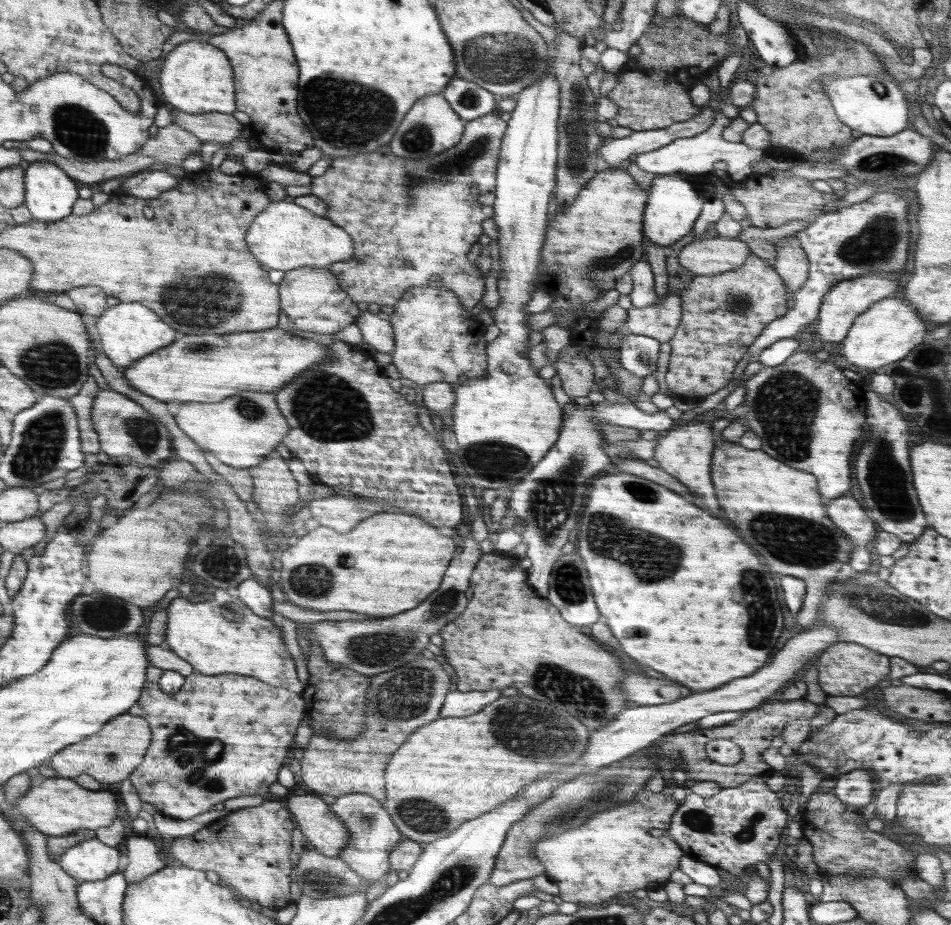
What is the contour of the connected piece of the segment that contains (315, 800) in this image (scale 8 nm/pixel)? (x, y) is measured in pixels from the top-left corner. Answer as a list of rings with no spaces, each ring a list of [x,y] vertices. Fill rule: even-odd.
[[[319,794],[288,795],[286,808],[300,826],[305,843],[323,856],[335,858],[350,841],[350,833],[341,818],[324,803]]]

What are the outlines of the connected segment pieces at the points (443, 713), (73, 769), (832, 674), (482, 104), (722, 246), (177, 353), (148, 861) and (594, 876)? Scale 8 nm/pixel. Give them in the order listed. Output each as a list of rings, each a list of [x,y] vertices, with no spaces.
[[[452,688],[446,695],[446,700],[440,709],[440,718],[454,717],[464,718],[470,714],[480,712],[484,706],[498,700],[502,690],[470,690],[460,692]]]
[[[124,714],[124,718],[116,718],[116,722],[108,722],[96,738],[88,738],[88,742],[80,742],[70,746],[68,750],[60,750],[56,758],[50,760],[50,766],[58,772],[58,776],[73,779],[78,775],[90,775],[103,783],[116,785],[126,780],[134,768],[140,766],[146,750],[150,746],[150,728],[148,722],[140,715]]]
[[[852,642],[833,644],[820,654],[817,660],[819,685],[826,695],[858,696],[868,687],[886,679],[890,672],[890,659],[885,654]]]
[[[452,77],[440,94],[462,120],[471,121],[490,113],[497,113],[498,97],[464,78]]]
[[[714,237],[685,245],[678,254],[679,263],[695,275],[714,275],[740,268],[751,248],[739,238]]]
[[[280,328],[229,335],[196,334],[147,354],[120,372],[134,390],[166,404],[218,403],[248,390],[276,394],[302,370],[306,372],[318,366],[318,362],[324,362],[328,354],[326,345],[304,340]]]
[[[151,835],[129,838],[126,856],[130,862],[123,872],[128,885],[140,883],[166,866],[162,862],[162,855],[159,854],[158,846]]]
[[[639,790],[636,802],[600,812],[576,830],[544,837],[536,847],[531,847],[531,853],[540,861],[540,866],[544,866],[544,875],[556,883],[564,902],[592,906],[621,892],[663,888],[670,874],[679,869],[684,855],[672,838],[654,838],[648,830],[668,830],[678,805],[676,799],[662,792]]]

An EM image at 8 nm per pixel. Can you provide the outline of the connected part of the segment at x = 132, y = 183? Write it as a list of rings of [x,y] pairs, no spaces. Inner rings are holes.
[[[146,170],[140,174],[134,174],[121,182],[118,192],[126,193],[136,198],[151,200],[160,196],[163,192],[174,188],[180,178],[170,175],[165,170]]]

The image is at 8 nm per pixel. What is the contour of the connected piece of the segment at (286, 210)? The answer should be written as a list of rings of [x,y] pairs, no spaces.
[[[271,202],[255,218],[246,236],[250,250],[260,258],[262,266],[274,270],[294,270],[302,266],[328,269],[335,262],[353,255],[352,238],[334,222],[320,218],[295,202]]]

